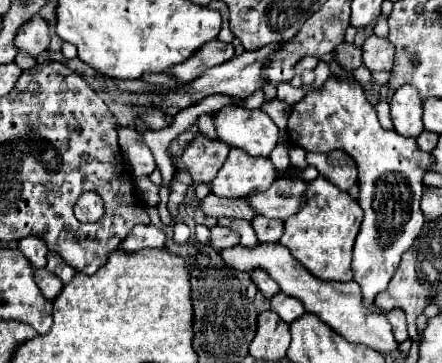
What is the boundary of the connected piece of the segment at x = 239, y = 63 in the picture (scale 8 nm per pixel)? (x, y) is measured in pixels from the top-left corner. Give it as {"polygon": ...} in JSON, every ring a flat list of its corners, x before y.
{"polygon":[[273,43,271,47,261,47,259,51,245,51,243,55,239,57,233,57,229,59,227,63,219,65,219,67,213,67,213,69,207,69,201,77,197,77,195,81,187,83,183,89,179,89,177,93,171,93,165,97,165,101,159,101,159,99,151,99,151,103,163,107,165,115,169,117,169,121,173,119,173,115,189,105,195,105,199,103,203,97,207,95,213,95,213,93,223,93,223,95,231,95,231,97,237,97,237,99,245,99,249,97,251,93,255,93,259,89,259,79,261,73,263,73,263,67,267,67,267,55,271,55,271,51,279,51,279,47,283,47,283,43]]}

